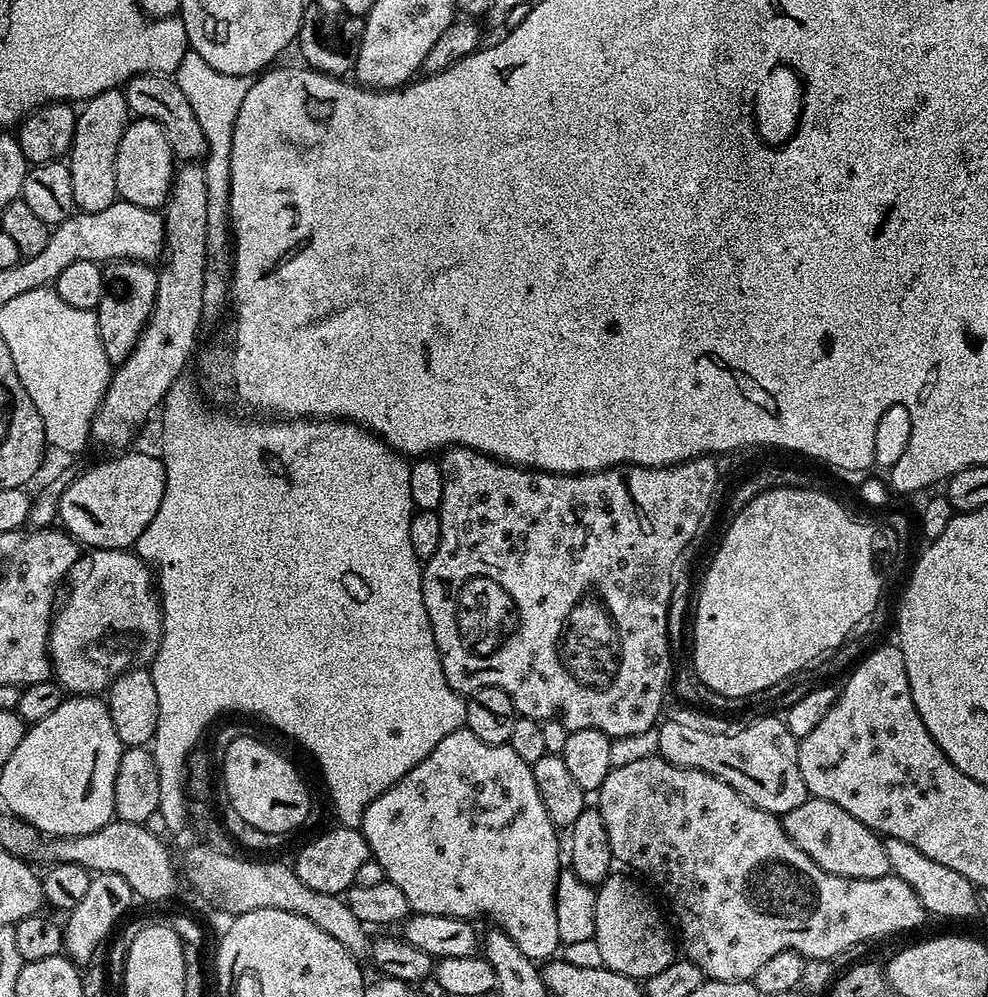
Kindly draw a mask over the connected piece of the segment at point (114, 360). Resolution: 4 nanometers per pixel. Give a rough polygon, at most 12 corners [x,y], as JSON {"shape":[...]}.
{"shape":[[139,260],[104,268],[95,308],[113,366],[140,340],[158,290],[157,269]]}

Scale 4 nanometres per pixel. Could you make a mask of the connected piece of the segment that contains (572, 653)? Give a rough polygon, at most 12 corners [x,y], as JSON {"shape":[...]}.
{"shape":[[455,446],[446,682],[642,734],[711,455],[565,476]]}

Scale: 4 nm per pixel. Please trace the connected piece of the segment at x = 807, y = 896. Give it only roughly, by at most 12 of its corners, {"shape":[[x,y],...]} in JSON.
{"shape":[[659,754],[598,789],[613,861],[683,955],[752,980],[926,918],[842,878],[777,813]]}

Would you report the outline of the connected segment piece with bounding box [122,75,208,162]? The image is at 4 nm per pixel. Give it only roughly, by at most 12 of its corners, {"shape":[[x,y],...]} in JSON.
{"shape":[[135,76],[122,91],[133,117],[158,122],[177,161],[208,147],[172,76]]}

